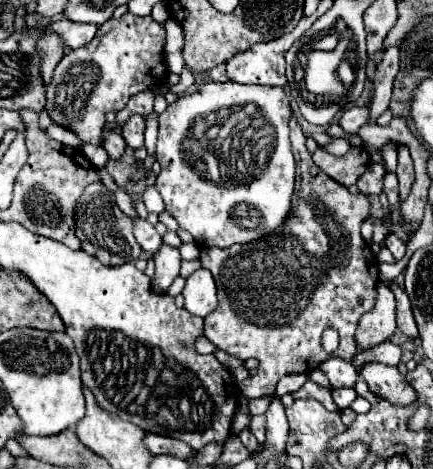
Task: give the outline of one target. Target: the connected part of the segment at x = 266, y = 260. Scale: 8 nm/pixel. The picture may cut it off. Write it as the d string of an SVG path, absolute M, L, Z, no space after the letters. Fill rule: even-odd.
M291 114L291 146L297 162L297 182L295 182L295 198L293 198L293 214L291 218L277 230L275 234L249 244L235 244L231 248L203 248L201 250L201 266L207 268L217 282L217 308L205 316L205 338L209 338L219 350L235 356L239 360L257 358L259 368L257 374L249 376L239 384L239 394L247 398L259 398L259 380L281 380L287 374L309 374L323 360L327 360L327 352L321 348L321 334L325 328L335 328L341 336L339 348L333 352L337 358L351 360L357 354L355 348L355 326L361 314L373 308L375 304L375 284L379 280L379 262L367 242L361 238L359 228L365 218L369 218L371 202L367 194L359 192L353 196L345 186L335 184L315 162L305 146L305 134Z

